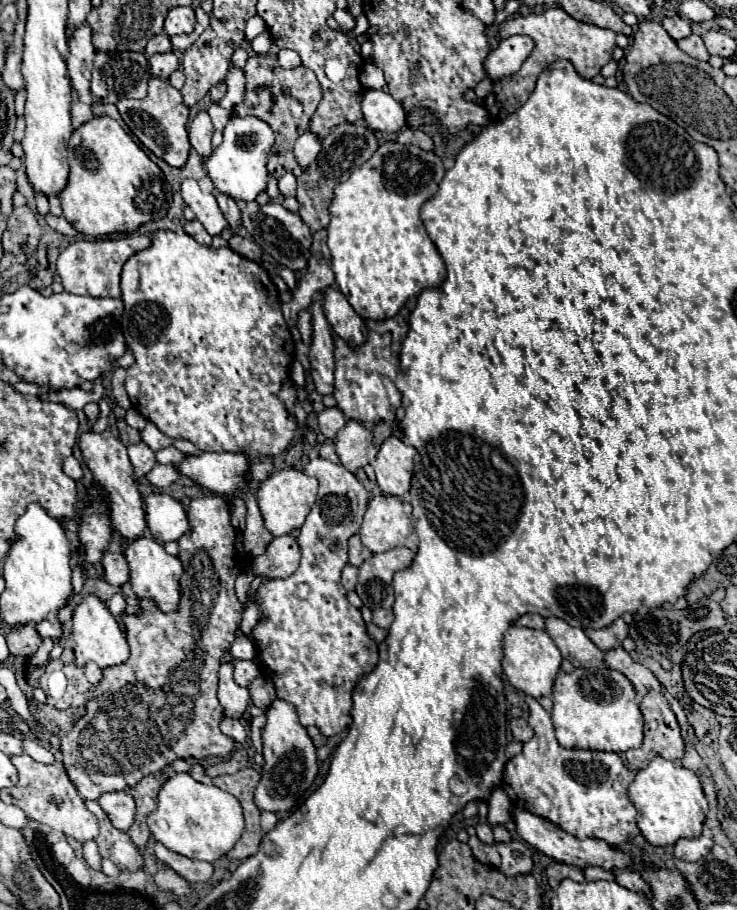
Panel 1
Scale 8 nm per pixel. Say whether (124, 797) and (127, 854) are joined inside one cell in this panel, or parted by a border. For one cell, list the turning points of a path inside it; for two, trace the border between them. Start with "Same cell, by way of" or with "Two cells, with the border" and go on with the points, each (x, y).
Two cells, with the border (98, 801), (98, 804), (106, 812), (112, 824), (118, 830), (127, 831)

